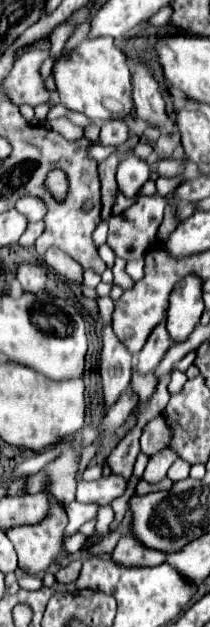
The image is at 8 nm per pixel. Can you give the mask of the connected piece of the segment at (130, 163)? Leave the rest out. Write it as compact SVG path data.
M127 156L117 168L117 186L127 198L133 198L147 180L149 180L149 166L137 156Z

